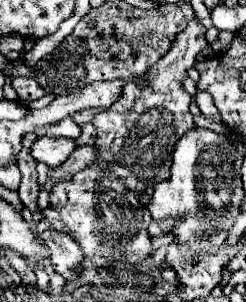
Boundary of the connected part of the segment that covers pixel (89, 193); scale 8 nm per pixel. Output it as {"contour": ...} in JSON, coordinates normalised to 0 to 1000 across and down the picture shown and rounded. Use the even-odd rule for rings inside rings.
{"contour":[[[780,66],[756,99],[715,119],[699,159],[602,232],[593,258],[610,278],[593,298],[528,272],[447,358],[374,391],[398,437],[390,530],[285,596],[228,603],[203,629],[203,682],[171,695],[171,715],[211,762],[276,775],[317,801],[341,848],[358,848],[398,894],[415,947],[496,947],[504,927],[455,907],[463,881],[504,901],[545,901],[561,874],[618,841],[602,775],[618,715],[602,669],[618,662],[626,616],[691,589],[715,470],[764,430],[797,424],[764,364],[789,325],[740,291],[740,272],[764,258],[797,179],[846,152],[829,113],[837,93]]]}

